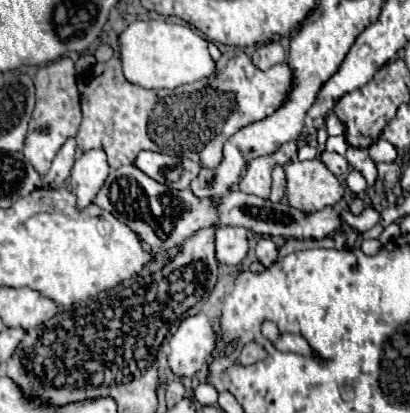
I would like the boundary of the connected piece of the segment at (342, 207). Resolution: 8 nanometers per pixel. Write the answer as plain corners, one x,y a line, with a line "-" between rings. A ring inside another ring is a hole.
344,199
337,203
336,209
339,211
341,220
352,229
364,233
372,229
380,221
380,213
374,207
366,207
366,211
359,216
352,215

